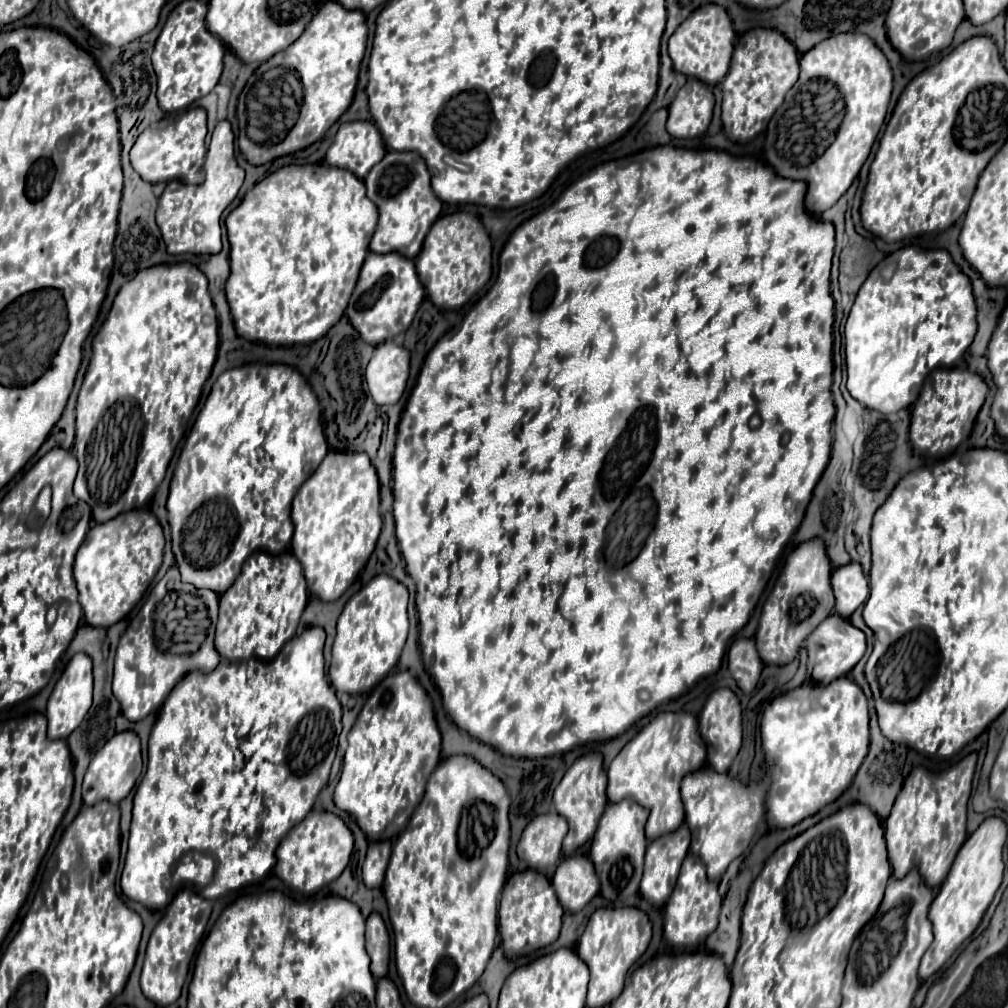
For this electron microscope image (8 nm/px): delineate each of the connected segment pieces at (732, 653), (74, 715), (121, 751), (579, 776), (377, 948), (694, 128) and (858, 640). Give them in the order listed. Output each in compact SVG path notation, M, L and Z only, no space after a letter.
M735 639L727 653L729 673L739 683L743 693L751 693L759 681L763 663L757 655L753 639Z
M77 653L73 655L73 659L69 661L69 665L65 667L63 675L59 677L57 685L53 687L53 693L47 701L47 735L49 739L67 739L69 733L81 723L81 719L87 715L89 707L91 707L91 693L93 693L93 667L91 667L91 657L85 653Z
M121 731L97 751L97 755L91 759L85 779L83 779L83 803L85 805L95 805L97 801L113 801L119 803L135 785L137 777L143 771L143 761L141 761L141 745L139 737L133 731Z
M587 753L579 757L565 773L561 783L557 785L553 793L553 803L559 815L563 815L569 823L569 833L563 841L563 853L571 855L577 847L581 847L587 839L593 837L599 817L603 815L603 809L607 805L607 773L603 771L603 757L601 753Z
M373 911L367 917L365 925L367 925L365 945L371 957L371 973L379 979L379 977L385 977L387 965L389 965L389 933L377 911Z
M689 77L687 83L677 91L669 105L667 131L673 137L689 139L707 131L713 115L713 91L707 83Z
M829 615L813 635L805 641L809 663L807 663L807 675L813 683L827 685L829 681L849 675L849 671L857 665L857 661L865 655L865 633L851 625L849 619L841 619L839 615Z

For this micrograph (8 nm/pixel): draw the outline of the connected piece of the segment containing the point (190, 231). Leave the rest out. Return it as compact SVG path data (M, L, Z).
M227 119L219 121L205 159L205 181L199 185L183 183L183 181L169 181L157 207L157 225L161 229L163 241L167 243L167 251L173 255L179 253L219 253L221 251L221 213L239 193L245 171L239 167L235 153L233 153L233 131Z

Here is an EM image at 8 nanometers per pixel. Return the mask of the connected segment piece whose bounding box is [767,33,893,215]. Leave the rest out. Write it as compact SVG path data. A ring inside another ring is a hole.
M853 33L833 35L817 43L813 51L801 55L801 75L795 89L799 89L799 83L805 83L807 79L819 79L819 77L835 83L845 99L845 117L837 129L835 141L823 151L823 155L819 155L811 165L805 167L779 163L779 155L767 155L769 165L779 175L807 181L809 187L805 195L805 207L811 215L819 215L825 209L829 209L833 203L837 203L837 199L849 189L853 179L859 175L859 169L867 161L875 137L885 121L885 113L893 89L893 73L883 51L869 37L853 35Z

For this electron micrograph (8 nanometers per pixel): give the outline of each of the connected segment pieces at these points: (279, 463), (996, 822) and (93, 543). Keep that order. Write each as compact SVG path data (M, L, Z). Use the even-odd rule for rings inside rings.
M247 363L241 367L233 367L225 373L219 375L219 379L215 381L203 409L199 411L191 433L187 437L187 443L179 455L179 463L175 467L173 479L171 479L171 491L169 491L169 499L167 499L167 511L169 511L169 525L171 525L171 537L173 537L173 553L175 553L175 561L177 567L181 571L181 581L183 583L193 583L195 587L203 587L203 589L213 589L215 593L225 593L233 581L237 579L243 561L253 553L253 551L269 551L269 553L281 553L289 547L291 535L293 535L293 521L289 515L289 503L293 499L293 495L297 493L297 489L301 487L301 483L317 469L317 465L323 461L325 453L327 453L327 441L323 435L323 427L321 427L321 407L317 403L317 397L313 395L309 383L305 383L303 375L289 367L289 365L281 365L281 363ZM197 517L205 517L203 523L197 521Z
M989 817L985 819L963 843L959 849L945 881L939 887L937 897L931 903L929 919L933 923L933 933L935 939L931 947L925 951L919 967L919 977L927 979L933 975L937 969L943 967L943 963L953 955L953 951L977 929L985 909L991 905L995 891L1001 885L1003 879L1003 845L1007 839L1007 825L999 817Z
M149 509L127 511L109 523L97 523L89 529L73 567L79 603L89 625L111 627L137 605L161 567L163 545L163 529Z

